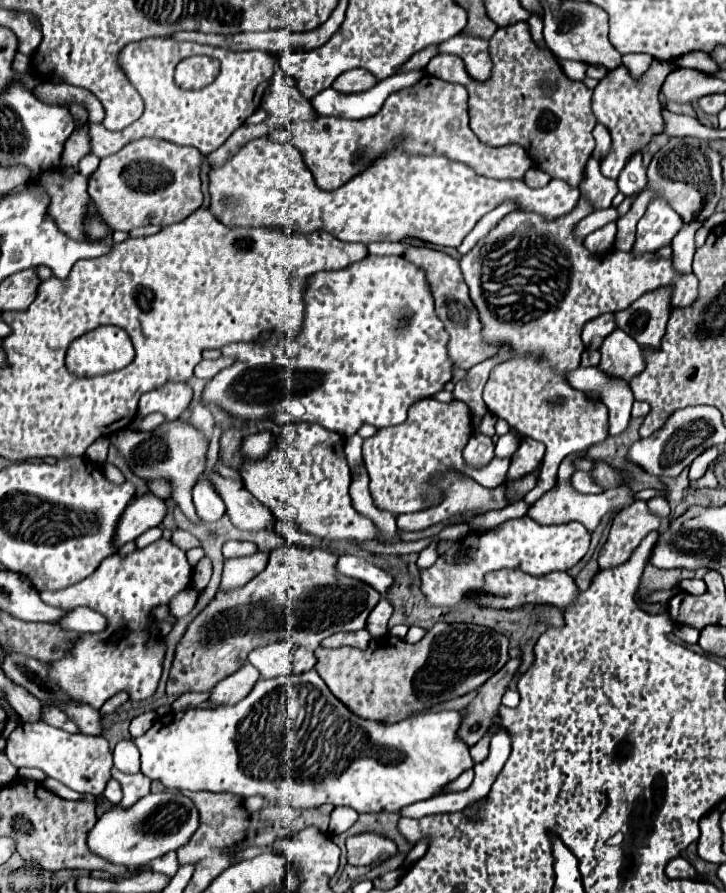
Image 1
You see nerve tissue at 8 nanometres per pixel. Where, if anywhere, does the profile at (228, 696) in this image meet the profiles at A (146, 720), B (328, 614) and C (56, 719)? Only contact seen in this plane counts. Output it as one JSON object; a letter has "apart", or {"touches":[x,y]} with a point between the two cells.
{"A":"apart","B":{"touches":[228,676]},"C":"apart"}

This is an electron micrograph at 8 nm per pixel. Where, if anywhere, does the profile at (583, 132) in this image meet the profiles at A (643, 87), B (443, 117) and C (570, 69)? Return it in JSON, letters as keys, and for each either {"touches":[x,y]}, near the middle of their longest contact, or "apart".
{"A":{"touches":[591,107]},"B":{"touches":[469,123]},"C":{"touches":[566,74]}}

